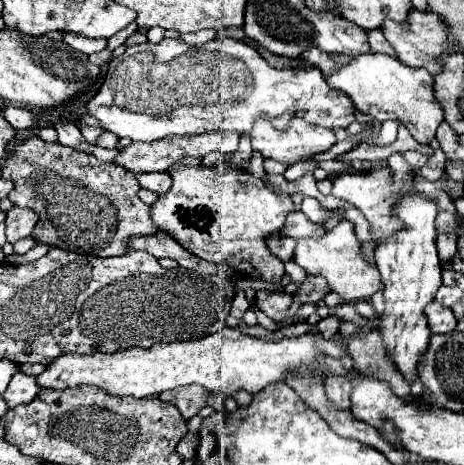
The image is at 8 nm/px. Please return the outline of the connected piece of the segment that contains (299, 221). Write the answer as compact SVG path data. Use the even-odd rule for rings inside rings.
M301 210L291 214L291 218L287 218L287 226L283 226L281 230L283 236L291 238L321 238L325 232L325 226L309 222Z

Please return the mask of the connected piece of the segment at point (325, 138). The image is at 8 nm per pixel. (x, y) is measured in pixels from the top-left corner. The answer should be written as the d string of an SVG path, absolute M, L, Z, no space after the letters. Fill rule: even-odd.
M299 118L291 122L287 132L279 132L263 120L257 122L251 132L253 150L283 164L297 164L309 156L327 152L335 142L337 138L331 130L307 126L307 122L299 122Z

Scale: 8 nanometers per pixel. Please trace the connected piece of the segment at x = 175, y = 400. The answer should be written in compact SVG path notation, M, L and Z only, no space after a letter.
M185 386L185 388L167 390L159 398L163 402L173 404L183 414L183 418L189 420L207 404L207 390L203 390L199 386Z

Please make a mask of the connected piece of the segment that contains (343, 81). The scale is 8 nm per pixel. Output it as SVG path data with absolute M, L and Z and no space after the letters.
M307 50L307 54L303 54L301 58L309 60L313 66L319 66L327 84L343 90L355 102L355 108L359 112L369 114L377 122L395 120L399 124L405 124L405 128L419 144L429 144L435 138L435 130L443 122L443 108L435 100L433 76L427 70L405 66L399 60L387 58L385 54L355 56L349 66L339 70L335 70L331 56L321 50Z

